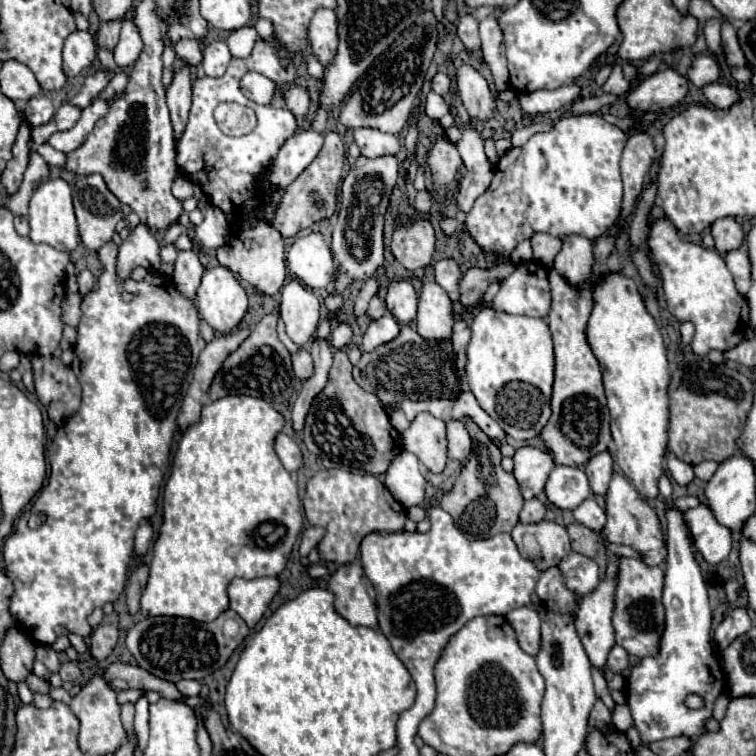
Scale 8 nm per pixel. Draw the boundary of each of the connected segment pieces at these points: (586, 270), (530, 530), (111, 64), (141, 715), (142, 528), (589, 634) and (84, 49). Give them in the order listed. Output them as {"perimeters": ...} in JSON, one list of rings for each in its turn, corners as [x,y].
{"perimeters":[[[[568,236],[562,240],[564,246],[554,260],[554,270],[560,276],[566,276],[570,284],[588,284],[594,270],[594,252],[592,242],[584,236]]],[[[536,522],[536,524],[516,524],[512,538],[520,554],[532,560],[538,570],[548,570],[566,558],[570,550],[570,538],[564,526],[556,522]]],[[[98,50],[98,60],[100,60],[100,64],[102,64],[104,70],[108,70],[108,72],[112,72],[112,74],[114,74],[114,70],[118,70],[118,64],[114,62],[112,52],[108,52],[108,50]]],[[[140,698],[136,702],[136,718],[134,718],[134,730],[138,732],[138,748],[144,752],[148,744],[148,700]]],[[[142,520],[142,524],[136,530],[136,544],[134,544],[138,556],[144,556],[146,554],[148,544],[150,544],[150,538],[152,538],[152,528],[150,528],[150,524],[146,520]]],[[[618,556],[610,558],[610,566],[606,572],[606,580],[600,582],[600,586],[590,594],[584,596],[580,602],[580,608],[576,612],[576,630],[578,636],[582,640],[582,646],[590,658],[590,662],[604,670],[606,664],[606,656],[610,652],[610,648],[614,646],[614,628],[612,628],[612,610],[614,610],[614,590],[616,590],[616,572],[618,572]]],[[[80,30],[72,32],[64,42],[62,58],[64,58],[66,76],[70,76],[70,78],[78,76],[96,58],[94,38],[88,32],[80,32]]]]}

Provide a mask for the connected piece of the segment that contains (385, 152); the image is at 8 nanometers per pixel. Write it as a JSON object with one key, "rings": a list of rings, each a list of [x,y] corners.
{"rings":[[[356,128],[354,140],[366,158],[396,156],[400,152],[400,142],[394,134],[384,134],[374,128]]]}

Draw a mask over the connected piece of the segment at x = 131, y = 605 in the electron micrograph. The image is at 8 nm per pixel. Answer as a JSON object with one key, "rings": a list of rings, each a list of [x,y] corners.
{"rings":[[[140,562],[134,572],[128,578],[128,586],[126,586],[126,600],[128,600],[128,610],[130,614],[136,614],[140,608],[140,594],[146,586],[148,580],[148,566],[144,562]]]}

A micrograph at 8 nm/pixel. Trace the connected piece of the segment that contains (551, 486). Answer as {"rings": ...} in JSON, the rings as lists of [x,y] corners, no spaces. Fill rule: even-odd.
{"rings":[[[556,466],[548,476],[544,492],[550,504],[560,510],[574,510],[582,500],[590,498],[590,486],[584,470],[570,466]]]}

